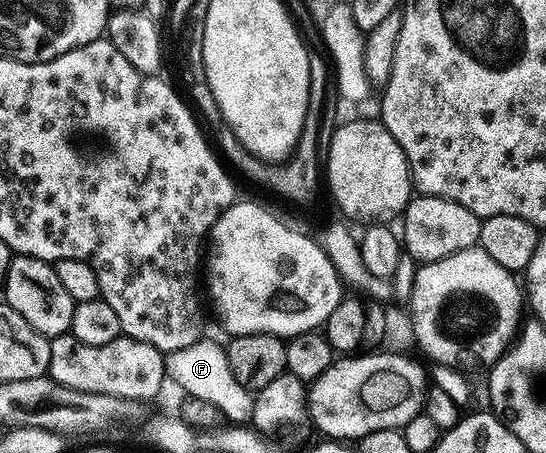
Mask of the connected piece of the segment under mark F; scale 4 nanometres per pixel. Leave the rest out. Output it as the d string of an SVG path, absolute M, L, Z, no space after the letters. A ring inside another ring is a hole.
M200 339L192 345L186 345L166 354L165 373L184 389L186 396L208 400L220 409L224 418L231 423L250 422L251 412L255 406L252 390L243 389L237 379L233 379L233 371L229 371L227 351L222 344Z

